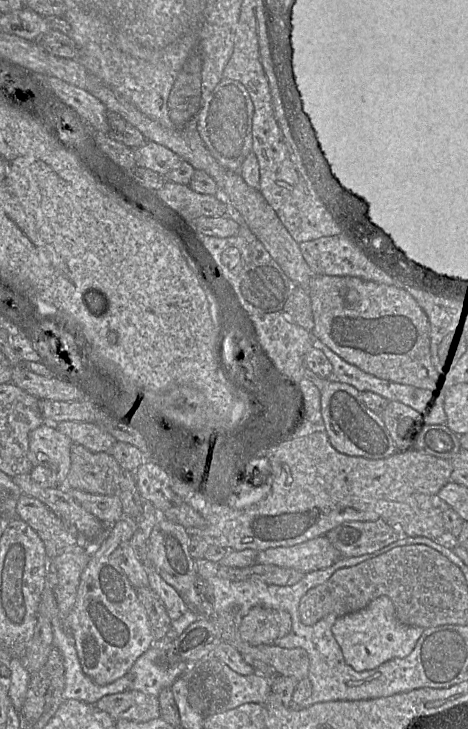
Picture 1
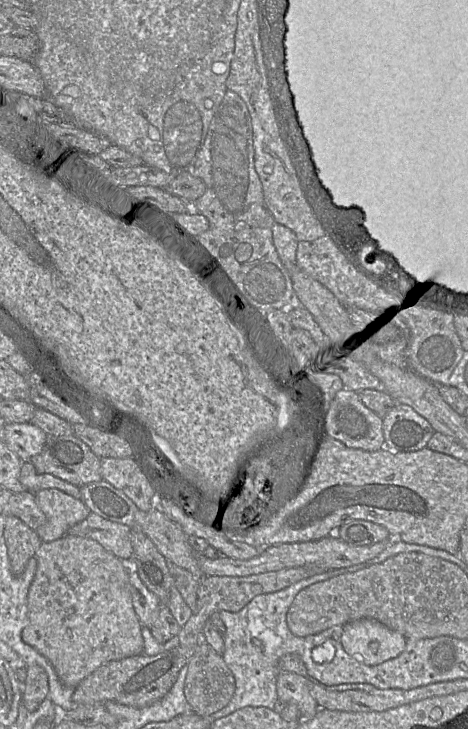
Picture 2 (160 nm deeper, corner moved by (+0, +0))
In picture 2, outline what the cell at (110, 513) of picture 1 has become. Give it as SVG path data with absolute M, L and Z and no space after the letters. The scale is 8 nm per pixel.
M23 462L19 479L26 490L33 493L44 489L55 488L74 498L81 499L80 487L52 474L39 473L31 462Z

